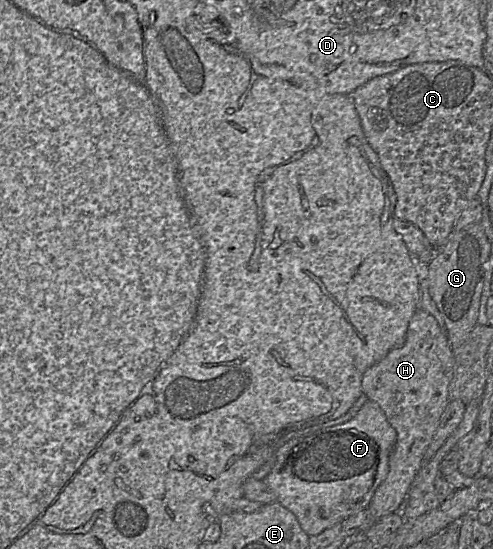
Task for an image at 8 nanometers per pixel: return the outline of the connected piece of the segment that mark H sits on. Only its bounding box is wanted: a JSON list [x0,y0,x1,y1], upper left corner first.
[362,308,455,527]

